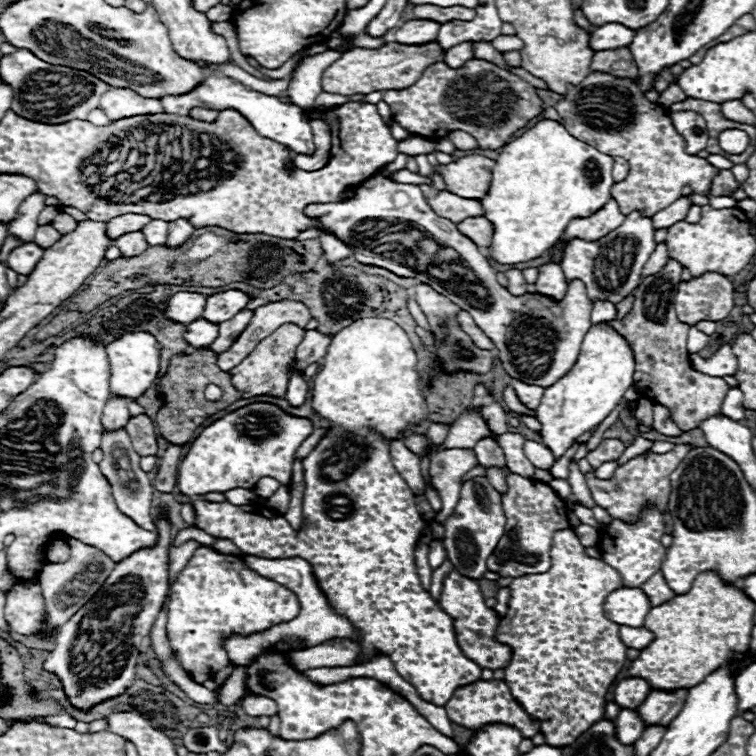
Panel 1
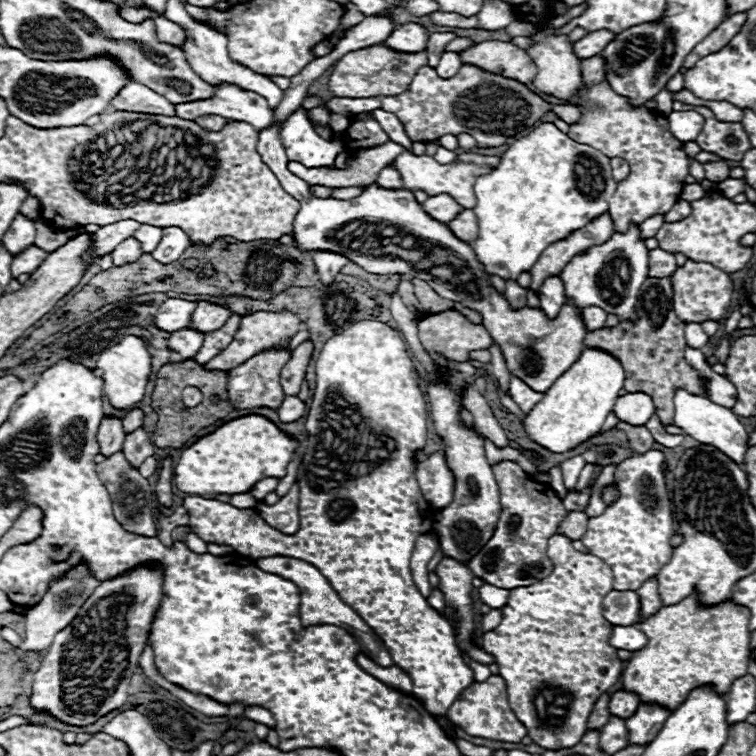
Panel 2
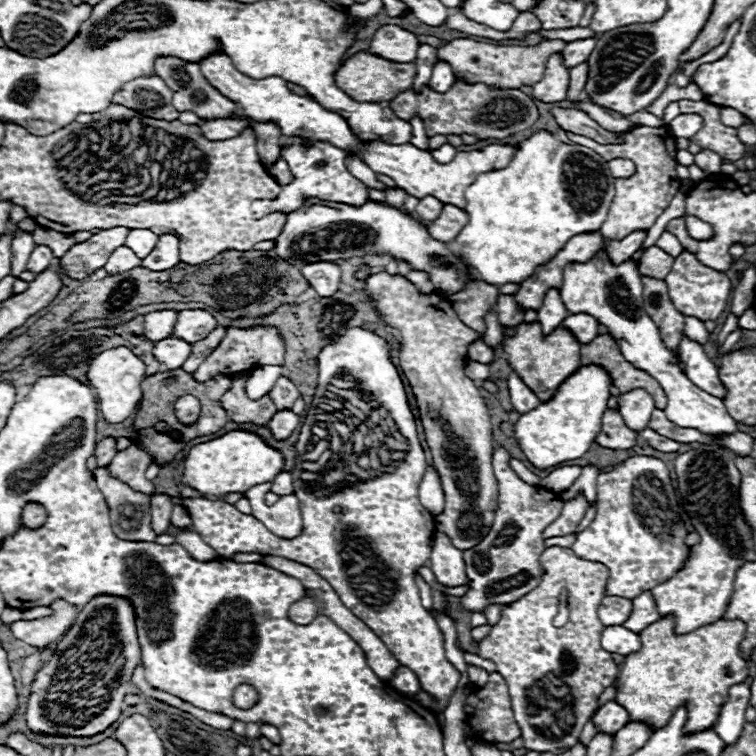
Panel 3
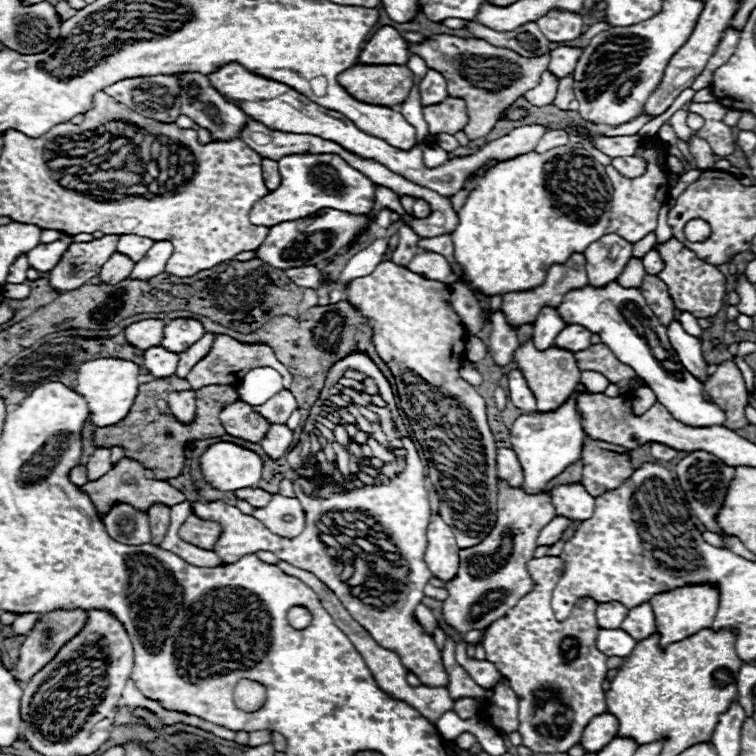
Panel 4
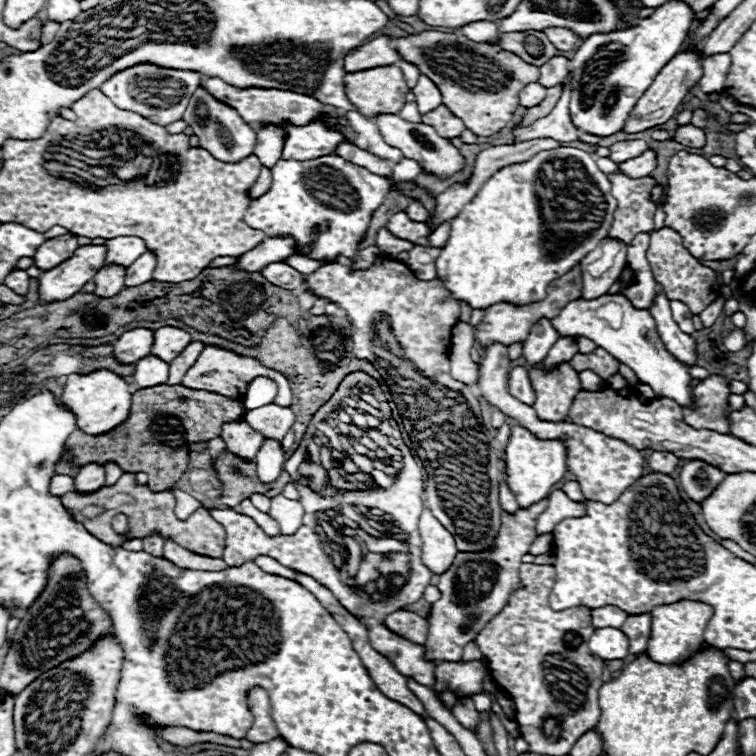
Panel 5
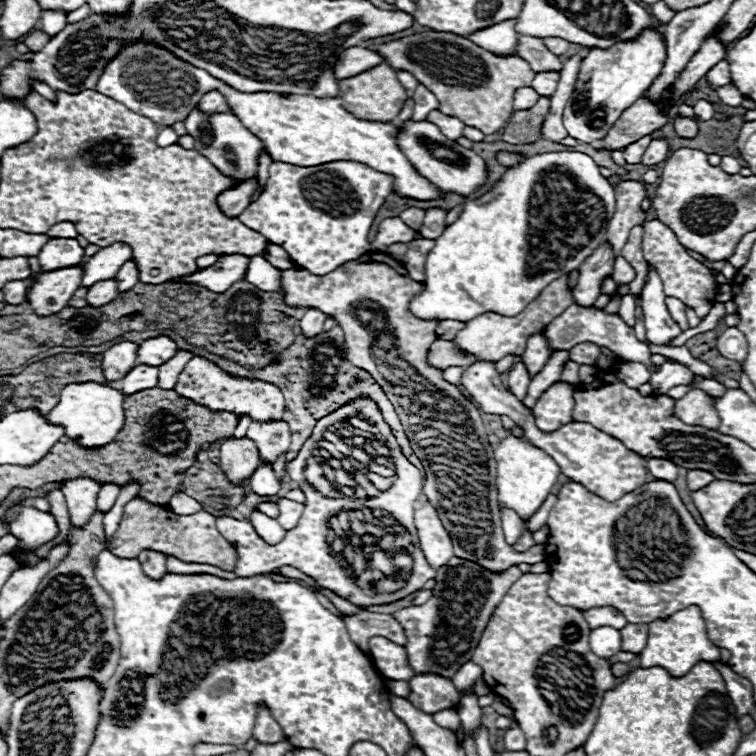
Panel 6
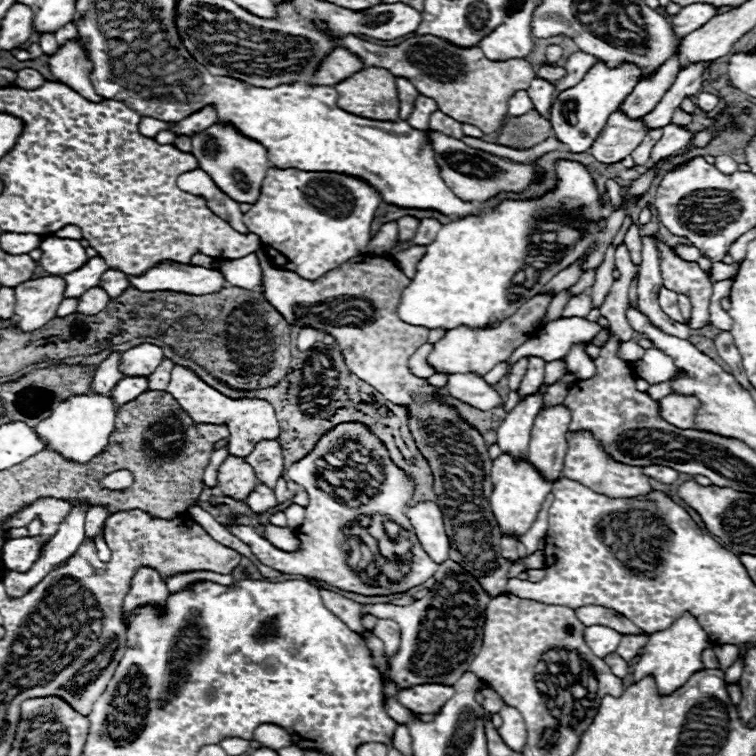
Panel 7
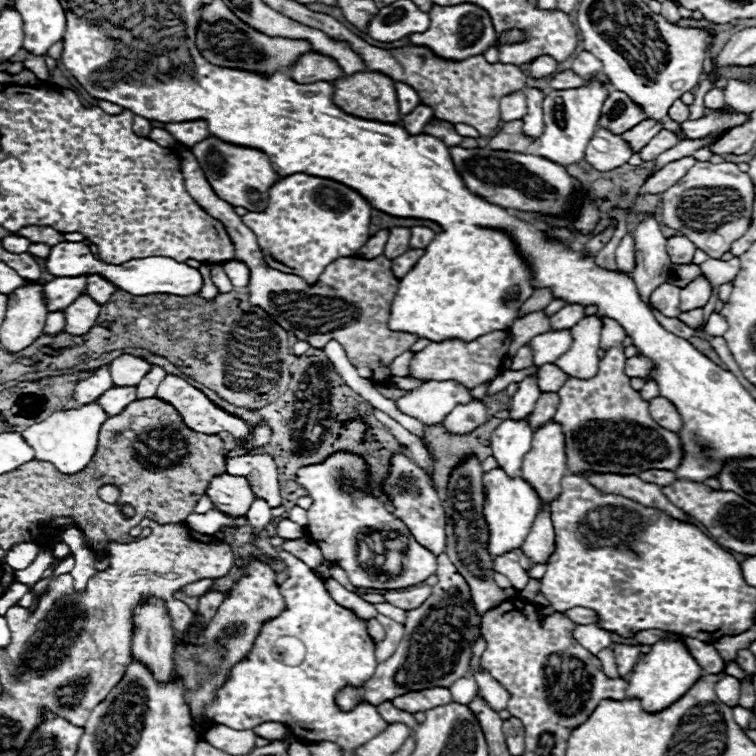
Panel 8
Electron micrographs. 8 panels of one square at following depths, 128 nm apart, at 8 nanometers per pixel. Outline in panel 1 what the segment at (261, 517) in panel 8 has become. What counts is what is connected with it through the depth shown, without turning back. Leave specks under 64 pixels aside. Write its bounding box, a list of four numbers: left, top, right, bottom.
[286,374,308,406]

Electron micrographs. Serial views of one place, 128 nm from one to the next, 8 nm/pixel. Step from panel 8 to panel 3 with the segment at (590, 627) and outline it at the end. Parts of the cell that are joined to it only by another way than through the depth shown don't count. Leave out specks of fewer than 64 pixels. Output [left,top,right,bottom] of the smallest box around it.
[602,628,640,656]

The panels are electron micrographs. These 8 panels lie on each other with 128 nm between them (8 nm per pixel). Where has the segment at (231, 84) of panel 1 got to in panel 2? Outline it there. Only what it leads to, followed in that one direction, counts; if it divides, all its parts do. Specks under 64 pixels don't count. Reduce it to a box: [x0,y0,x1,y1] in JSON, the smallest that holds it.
[176,86,346,168]

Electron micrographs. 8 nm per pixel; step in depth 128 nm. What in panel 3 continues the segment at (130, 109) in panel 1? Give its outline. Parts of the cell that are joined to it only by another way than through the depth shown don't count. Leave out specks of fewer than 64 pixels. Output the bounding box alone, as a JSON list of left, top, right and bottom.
[112,76,180,120]

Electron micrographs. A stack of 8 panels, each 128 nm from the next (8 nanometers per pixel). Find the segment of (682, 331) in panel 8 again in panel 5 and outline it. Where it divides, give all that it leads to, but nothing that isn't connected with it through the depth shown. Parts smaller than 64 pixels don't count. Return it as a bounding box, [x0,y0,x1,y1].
[648,290,696,364]

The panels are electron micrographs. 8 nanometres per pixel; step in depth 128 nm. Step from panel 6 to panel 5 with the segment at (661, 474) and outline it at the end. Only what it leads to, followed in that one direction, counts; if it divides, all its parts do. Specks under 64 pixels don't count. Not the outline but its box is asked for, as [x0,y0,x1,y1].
[648,452,680,476]

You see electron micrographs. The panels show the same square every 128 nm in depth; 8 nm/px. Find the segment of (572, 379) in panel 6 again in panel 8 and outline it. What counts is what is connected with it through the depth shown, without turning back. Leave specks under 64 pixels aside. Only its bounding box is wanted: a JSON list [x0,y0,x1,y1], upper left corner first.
[528,392,558,430]

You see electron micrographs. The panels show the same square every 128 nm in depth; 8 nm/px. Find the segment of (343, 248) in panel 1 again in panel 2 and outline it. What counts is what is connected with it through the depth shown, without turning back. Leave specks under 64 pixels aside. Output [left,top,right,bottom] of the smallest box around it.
[314,252,348,286]

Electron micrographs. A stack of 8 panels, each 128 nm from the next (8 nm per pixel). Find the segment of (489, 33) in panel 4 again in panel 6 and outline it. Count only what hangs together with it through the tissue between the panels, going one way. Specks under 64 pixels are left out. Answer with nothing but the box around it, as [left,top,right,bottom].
[518,36,562,72]

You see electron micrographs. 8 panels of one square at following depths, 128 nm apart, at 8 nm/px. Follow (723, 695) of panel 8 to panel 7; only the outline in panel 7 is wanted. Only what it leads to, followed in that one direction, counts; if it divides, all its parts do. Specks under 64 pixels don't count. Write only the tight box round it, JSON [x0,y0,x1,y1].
[724,648,748,684]

